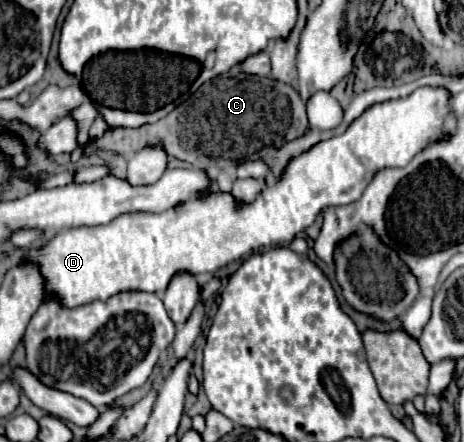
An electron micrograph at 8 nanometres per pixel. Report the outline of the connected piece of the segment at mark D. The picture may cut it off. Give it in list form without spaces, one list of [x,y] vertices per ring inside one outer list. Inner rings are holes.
[[[424,86],[406,98],[372,106],[364,116],[356,118],[342,136],[320,142],[294,158],[286,174],[274,186],[264,188],[260,196],[244,208],[236,208],[230,194],[216,192],[208,198],[188,200],[160,214],[120,214],[104,226],[62,230],[30,246],[20,256],[20,262],[34,264],[44,280],[44,296],[52,296],[66,308],[108,300],[126,290],[162,294],[178,272],[192,276],[204,272],[212,274],[258,248],[292,242],[298,232],[314,222],[322,208],[358,200],[360,192],[364,192],[378,170],[404,166],[428,140],[446,136],[446,106],[438,102],[444,98],[444,90]],[[432,92],[438,92],[440,98],[432,100]]]

